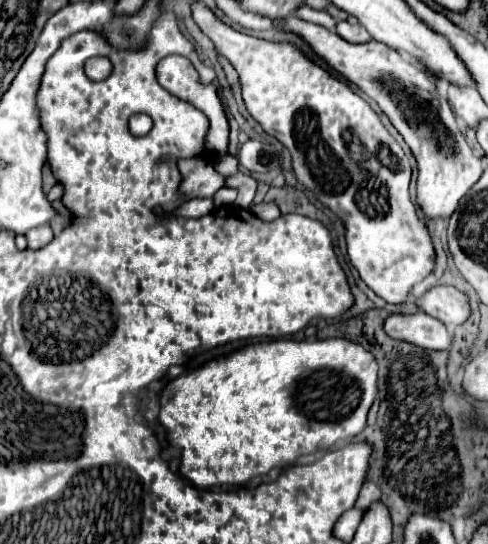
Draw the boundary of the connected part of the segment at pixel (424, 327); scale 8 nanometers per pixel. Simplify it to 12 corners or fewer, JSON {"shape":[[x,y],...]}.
{"shape":[[390,313],[392,339],[426,349],[448,349],[452,337],[434,317]]}

